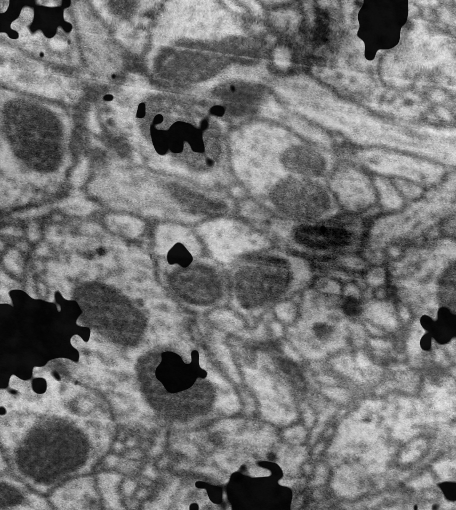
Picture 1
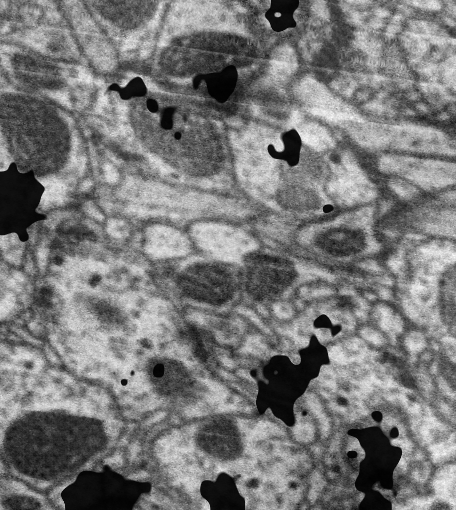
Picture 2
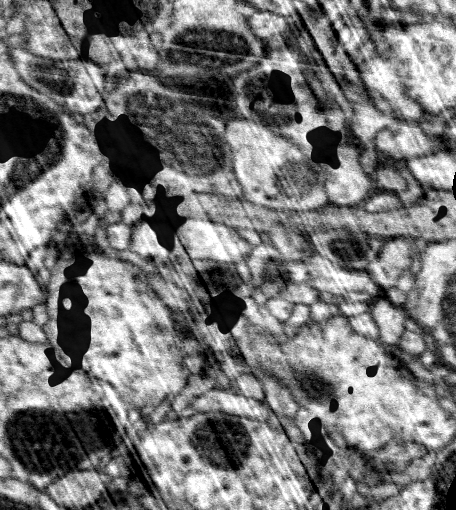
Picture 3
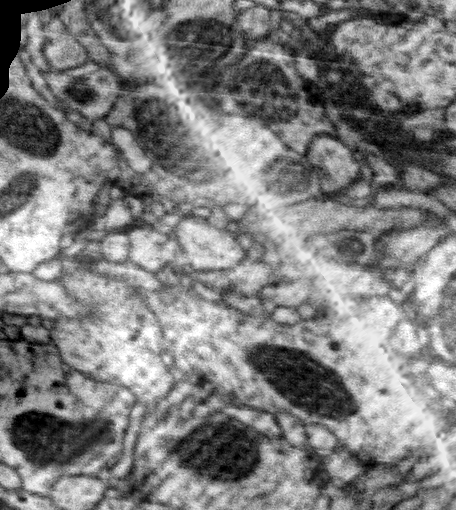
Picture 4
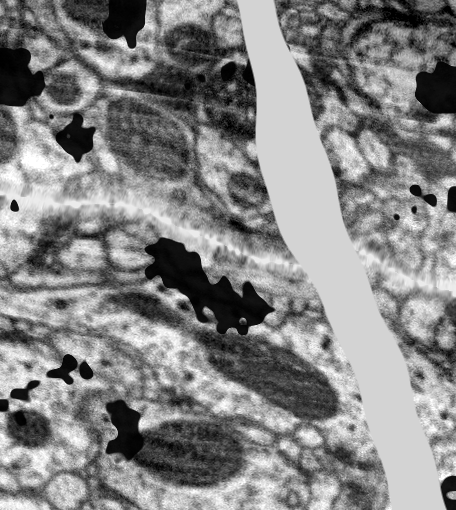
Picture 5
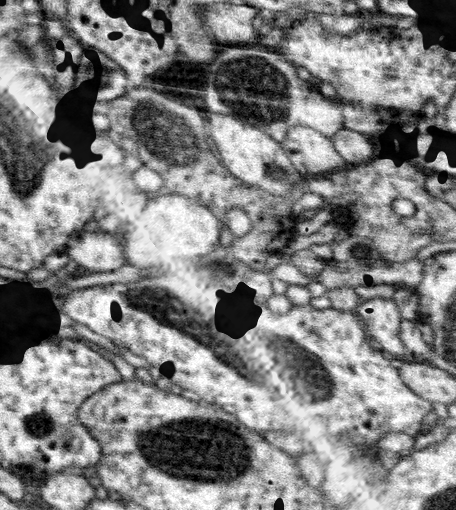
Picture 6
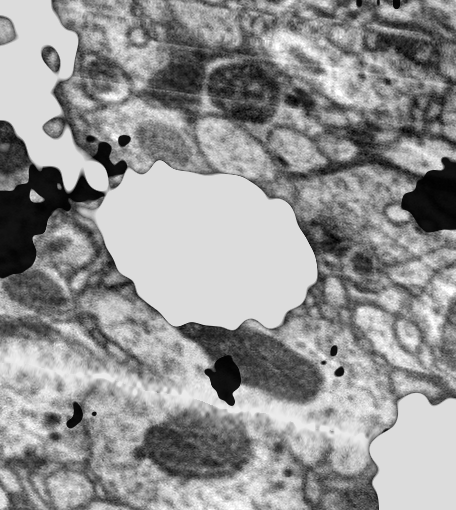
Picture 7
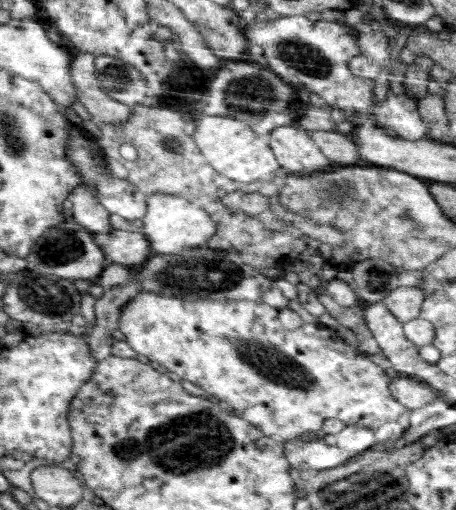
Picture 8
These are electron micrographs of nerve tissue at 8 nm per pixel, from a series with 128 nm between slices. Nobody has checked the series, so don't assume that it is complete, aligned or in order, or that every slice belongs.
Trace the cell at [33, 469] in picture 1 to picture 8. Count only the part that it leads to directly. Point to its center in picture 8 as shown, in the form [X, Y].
[25, 399]

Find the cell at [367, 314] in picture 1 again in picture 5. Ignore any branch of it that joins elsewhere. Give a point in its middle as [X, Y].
[419, 318]

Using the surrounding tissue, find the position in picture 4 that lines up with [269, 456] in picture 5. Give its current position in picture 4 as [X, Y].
[280, 457]

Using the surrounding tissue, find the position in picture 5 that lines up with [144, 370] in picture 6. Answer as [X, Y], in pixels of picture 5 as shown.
[128, 371]

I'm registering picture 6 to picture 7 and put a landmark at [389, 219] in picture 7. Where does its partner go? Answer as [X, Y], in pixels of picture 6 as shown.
[393, 215]

